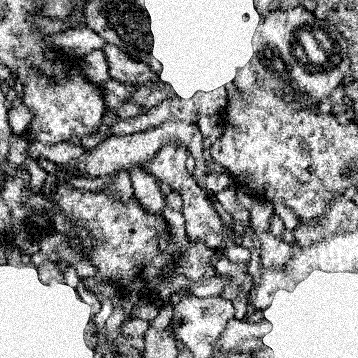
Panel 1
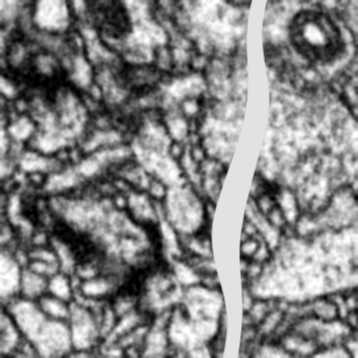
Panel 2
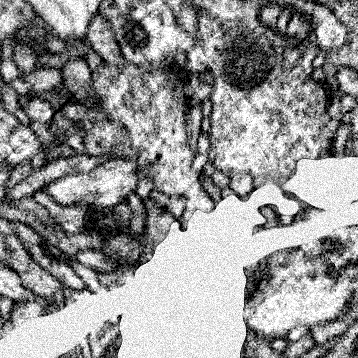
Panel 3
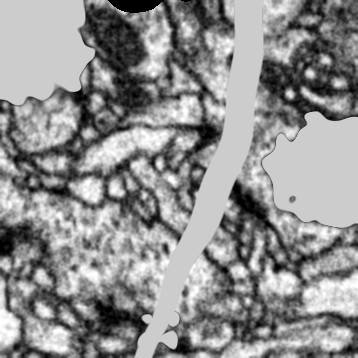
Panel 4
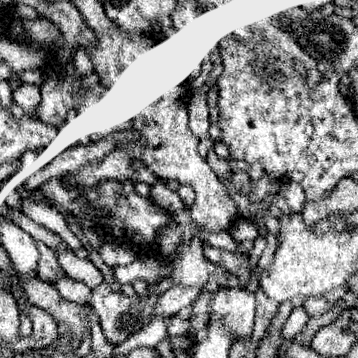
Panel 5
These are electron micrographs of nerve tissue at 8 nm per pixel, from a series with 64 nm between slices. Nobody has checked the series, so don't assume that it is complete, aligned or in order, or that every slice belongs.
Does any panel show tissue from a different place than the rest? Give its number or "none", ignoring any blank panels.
none

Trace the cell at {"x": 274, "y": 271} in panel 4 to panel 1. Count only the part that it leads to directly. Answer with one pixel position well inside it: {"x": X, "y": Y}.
{"x": 273, "y": 250}

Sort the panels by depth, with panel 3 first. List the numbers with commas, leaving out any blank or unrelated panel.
3, 5, 2, 1, 4

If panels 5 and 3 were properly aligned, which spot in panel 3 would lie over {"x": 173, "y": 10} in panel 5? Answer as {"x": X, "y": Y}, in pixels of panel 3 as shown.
{"x": 191, "y": 52}

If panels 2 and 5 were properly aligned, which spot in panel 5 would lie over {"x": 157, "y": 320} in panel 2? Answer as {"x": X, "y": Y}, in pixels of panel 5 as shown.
{"x": 190, "y": 303}

